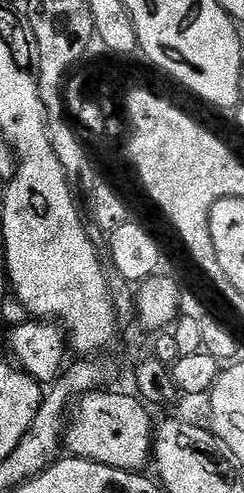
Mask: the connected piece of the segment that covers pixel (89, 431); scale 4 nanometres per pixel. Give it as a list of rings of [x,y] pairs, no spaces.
[[[115,392],[90,393],[78,399],[69,421],[66,423],[65,450],[68,455],[77,458],[90,458],[93,462],[100,462],[113,468],[122,470],[142,471],[143,465],[150,463],[153,458],[153,422],[151,426],[151,414],[146,405],[138,397],[130,393]]]

